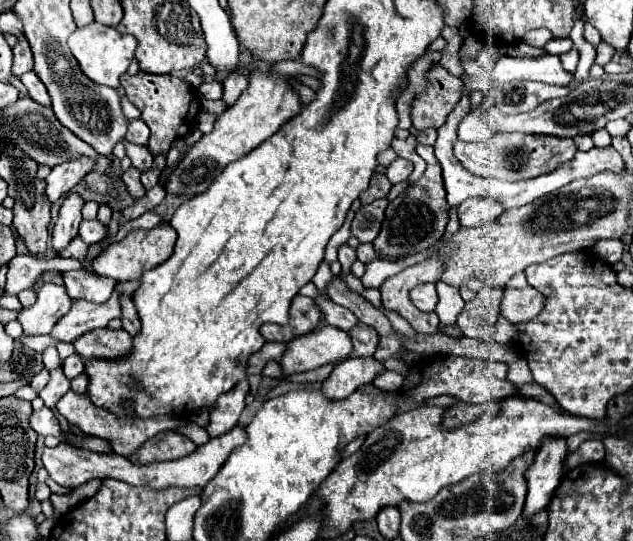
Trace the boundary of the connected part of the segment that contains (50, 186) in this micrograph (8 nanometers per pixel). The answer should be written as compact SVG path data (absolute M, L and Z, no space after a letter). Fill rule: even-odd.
M80 157L76 161L64 163L64 165L56 165L56 169L52 169L50 175L46 177L48 201L56 203L64 195L68 195L72 191L72 187L76 187L82 181L82 177L88 173L88 169L92 169L92 161L88 161L86 157Z

